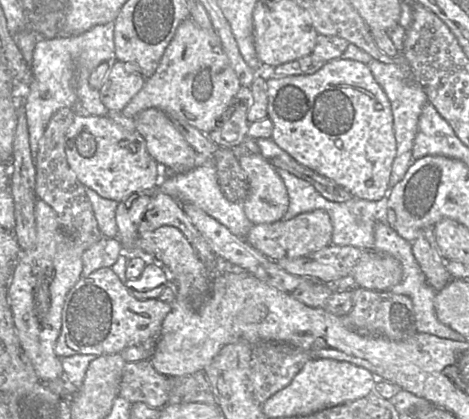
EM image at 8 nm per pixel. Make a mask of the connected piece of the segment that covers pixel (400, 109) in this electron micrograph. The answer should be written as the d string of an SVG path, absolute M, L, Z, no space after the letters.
M372 59L368 64L375 80L382 87L391 104L393 128L396 139L396 157L392 166L389 188L385 198L389 201L392 188L399 183L410 168L413 158L412 151L417 134L418 122L424 106L429 102L425 91L414 80L410 66L405 64L385 64Z

